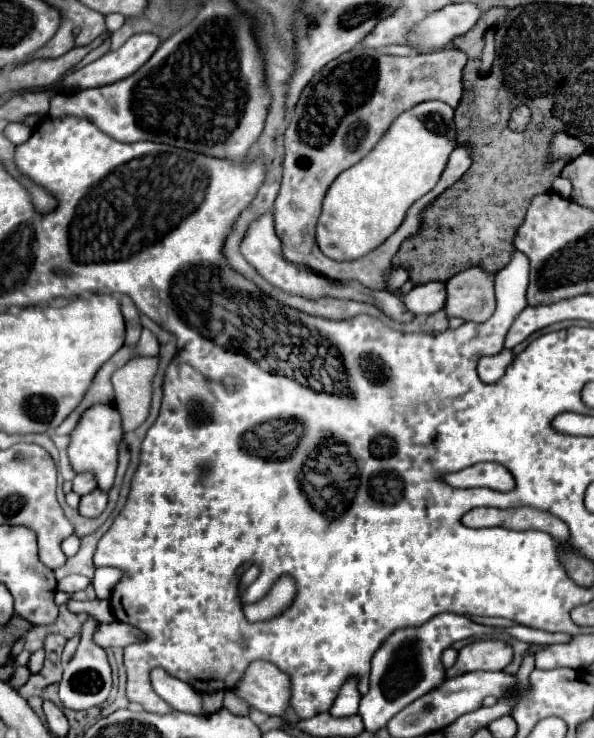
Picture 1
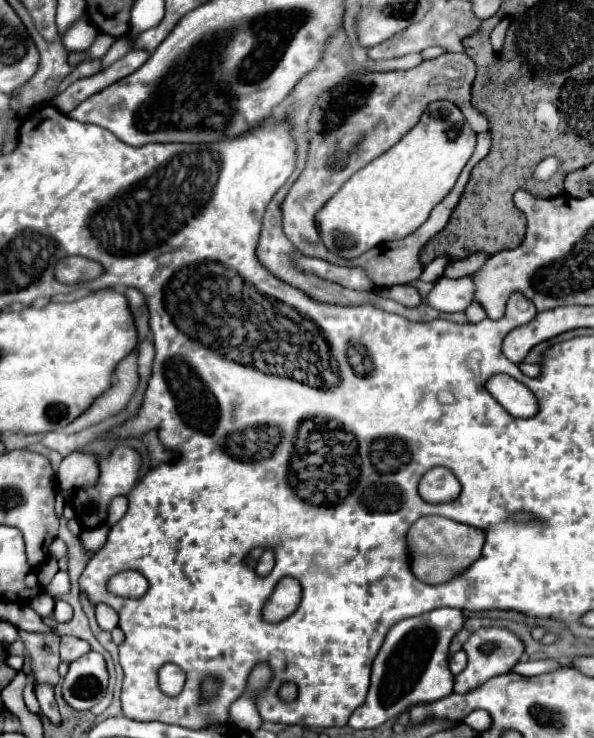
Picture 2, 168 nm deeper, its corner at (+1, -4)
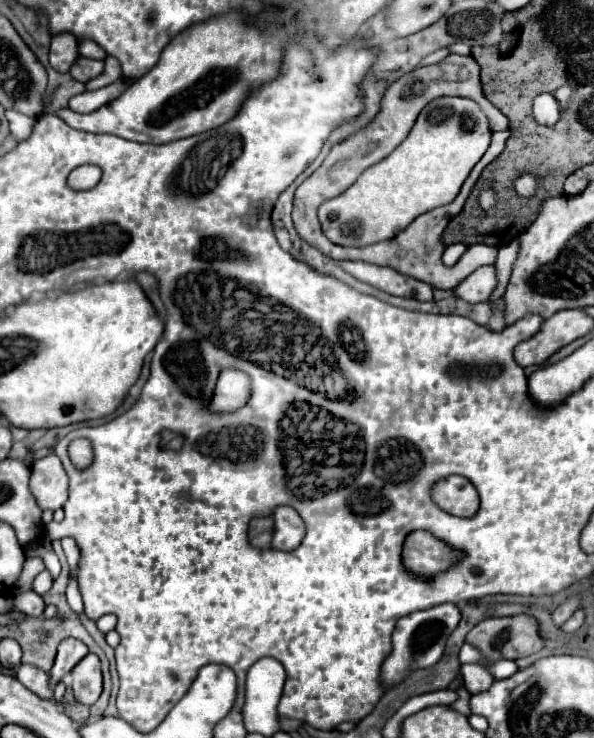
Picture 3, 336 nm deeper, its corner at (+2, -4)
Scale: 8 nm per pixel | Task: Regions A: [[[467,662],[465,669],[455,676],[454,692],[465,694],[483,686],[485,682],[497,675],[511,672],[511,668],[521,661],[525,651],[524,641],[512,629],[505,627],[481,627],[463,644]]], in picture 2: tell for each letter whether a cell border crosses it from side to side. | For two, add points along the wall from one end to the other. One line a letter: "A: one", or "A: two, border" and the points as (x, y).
A: one

